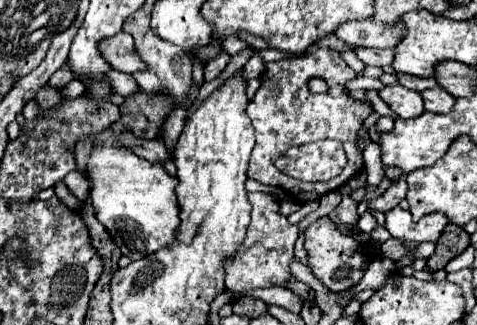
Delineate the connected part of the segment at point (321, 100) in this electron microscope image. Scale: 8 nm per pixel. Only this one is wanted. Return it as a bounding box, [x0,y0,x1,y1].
[248,47,374,191]

